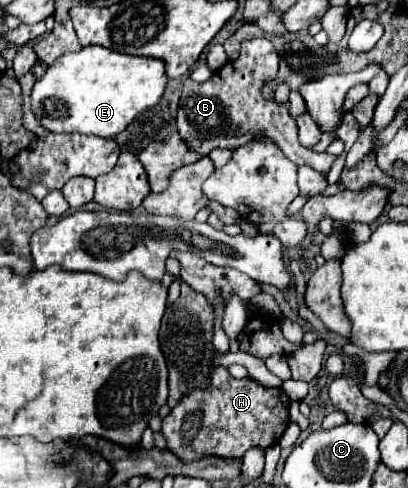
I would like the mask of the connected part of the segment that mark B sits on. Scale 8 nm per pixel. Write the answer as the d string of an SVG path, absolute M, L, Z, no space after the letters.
M253 38L243 42L239 58L227 62L221 70L213 74L211 80L203 84L185 80L177 110L177 128L181 138L189 144L189 148L207 156L217 146L239 148L249 140L249 136L265 134L297 166L307 164L313 170L327 174L339 156L303 148L297 142L297 124L289 116L289 104L279 106L275 100L265 100L261 96L261 86L277 74L277 66L279 66L279 56L273 44L267 38Z

